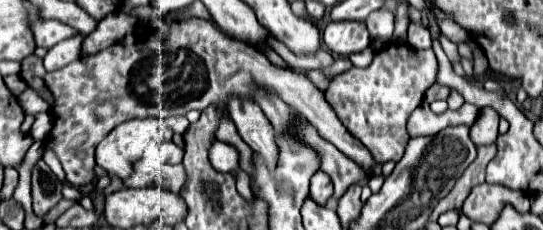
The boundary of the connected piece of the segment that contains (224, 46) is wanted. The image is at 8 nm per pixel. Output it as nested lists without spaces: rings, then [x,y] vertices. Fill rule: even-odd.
[[[158,18],[156,32],[154,20],[138,22],[134,32],[120,42],[94,56],[82,56],[56,72],[46,72],[42,58],[34,54],[20,64],[20,78],[50,104],[54,126],[46,136],[44,146],[58,156],[66,180],[74,186],[92,182],[96,166],[94,150],[120,122],[150,116],[160,120],[166,120],[168,116],[184,116],[188,110],[204,110],[210,104],[224,104],[226,94],[250,98],[258,88],[278,94],[288,106],[300,110],[300,114],[316,126],[318,134],[354,160],[368,178],[382,174],[380,164],[374,162],[368,148],[348,134],[332,106],[326,102],[324,92],[320,92],[306,76],[274,66],[264,54],[244,42],[226,38],[204,18],[188,18],[184,22]]]

